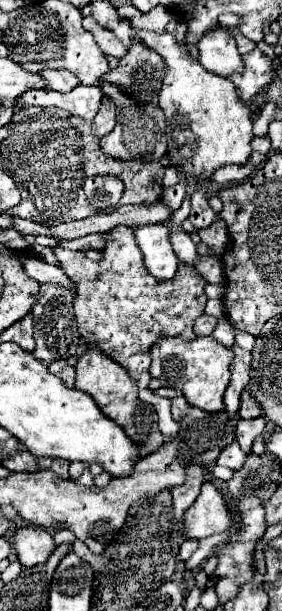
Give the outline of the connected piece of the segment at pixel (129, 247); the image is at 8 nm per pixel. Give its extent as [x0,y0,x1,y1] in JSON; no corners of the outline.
[53,227,207,437]

